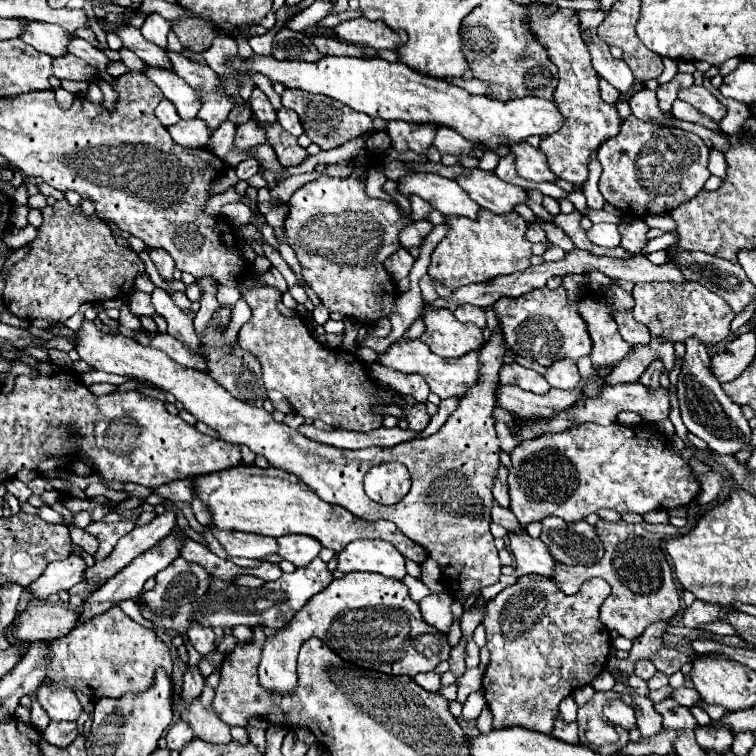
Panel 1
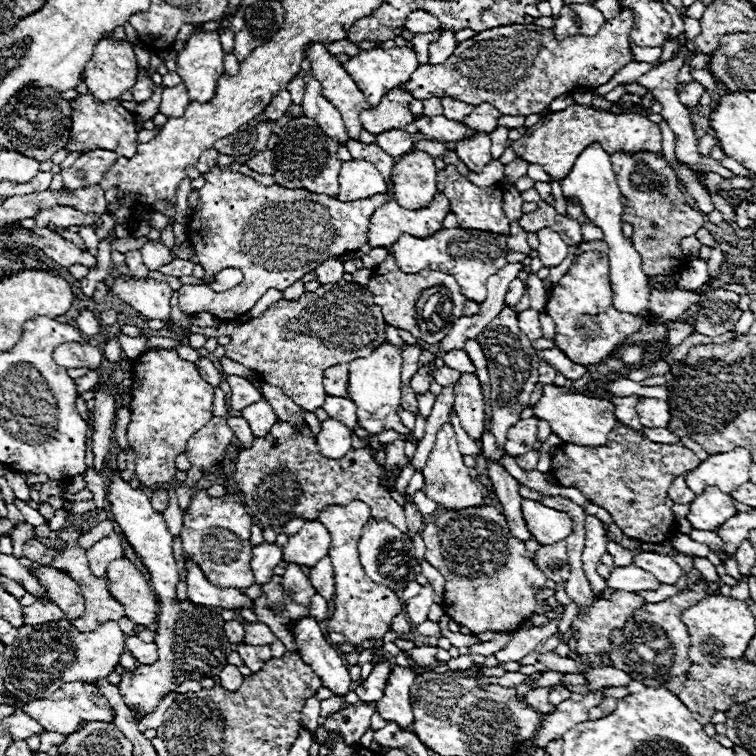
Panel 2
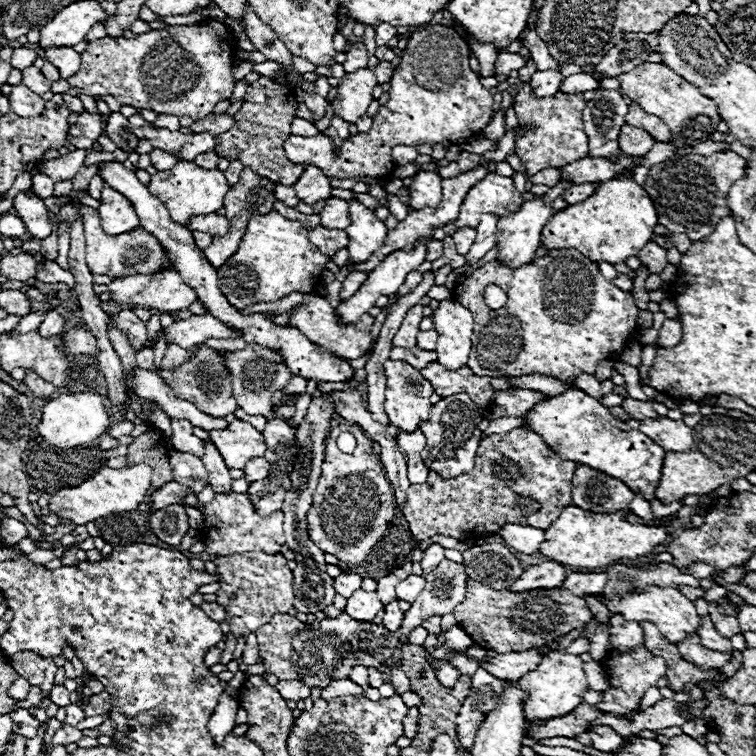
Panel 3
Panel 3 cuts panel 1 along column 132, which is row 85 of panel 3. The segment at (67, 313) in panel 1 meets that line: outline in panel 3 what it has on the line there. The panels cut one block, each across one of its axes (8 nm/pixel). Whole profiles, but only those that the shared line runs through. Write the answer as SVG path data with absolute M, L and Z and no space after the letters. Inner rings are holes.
M260 76L260 80L250 84L242 108L234 114L234 126L218 136L218 148L214 150L228 160L238 158L246 168L252 168L276 184L292 186L306 168L304 164L290 162L282 148L286 136L290 136L290 124L296 118L296 108L298 96L290 84L276 84L274 80Z

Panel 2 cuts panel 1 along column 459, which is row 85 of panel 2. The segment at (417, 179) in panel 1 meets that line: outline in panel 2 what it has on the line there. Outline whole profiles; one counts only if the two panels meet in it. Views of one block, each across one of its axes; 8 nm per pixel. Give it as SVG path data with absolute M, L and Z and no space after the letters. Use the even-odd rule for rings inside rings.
M194 32L184 50L178 52L178 76L182 78L190 102L208 102L214 96L216 82L224 74L222 46L218 32Z

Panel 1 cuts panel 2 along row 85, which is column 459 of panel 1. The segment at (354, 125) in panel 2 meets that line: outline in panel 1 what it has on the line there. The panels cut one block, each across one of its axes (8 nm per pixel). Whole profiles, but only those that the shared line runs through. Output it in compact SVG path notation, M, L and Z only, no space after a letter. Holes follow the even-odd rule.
M426 306L422 322L426 332L420 336L420 340L442 358L458 358L470 350L480 350L480 344L484 342L478 326L456 320L456 316L444 308Z

